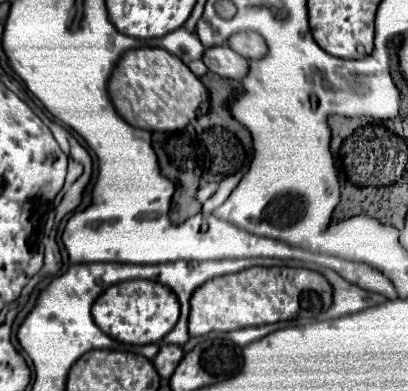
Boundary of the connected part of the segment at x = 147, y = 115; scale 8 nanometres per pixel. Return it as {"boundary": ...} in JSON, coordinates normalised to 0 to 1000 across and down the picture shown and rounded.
{"boundary":[[[333,123],[304,133],[265,205],[265,246],[284,286],[328,327],[363,338],[446,332],[510,281],[510,230],[466,174],[397,123]]]}

